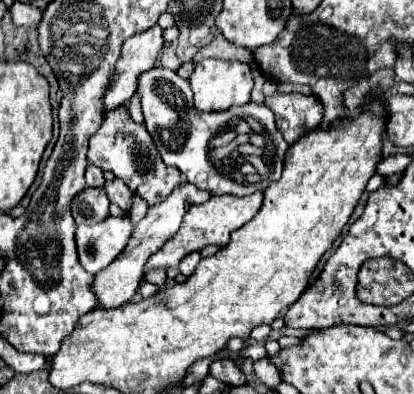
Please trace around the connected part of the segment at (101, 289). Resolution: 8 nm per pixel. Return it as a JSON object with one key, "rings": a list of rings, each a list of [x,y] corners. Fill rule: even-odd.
{"rings":[[[180,186],[180,190],[170,194],[170,198],[166,198],[164,202],[160,202],[156,206],[150,206],[144,220],[140,220],[136,224],[134,238],[130,238],[130,242],[126,244],[126,250],[122,250],[122,254],[110,266],[106,266],[106,270],[100,270],[94,276],[92,290],[94,290],[96,298],[98,298],[98,306],[110,310],[110,308],[126,304],[138,292],[140,280],[144,278],[144,264],[148,262],[148,258],[162,246],[162,242],[166,242],[168,238],[172,238],[178,232],[182,216],[186,214],[186,210],[194,202],[206,202],[208,198],[210,198],[210,194],[204,192],[204,190],[198,190],[194,186]],[[178,206],[180,206],[180,210],[178,210]]]}

